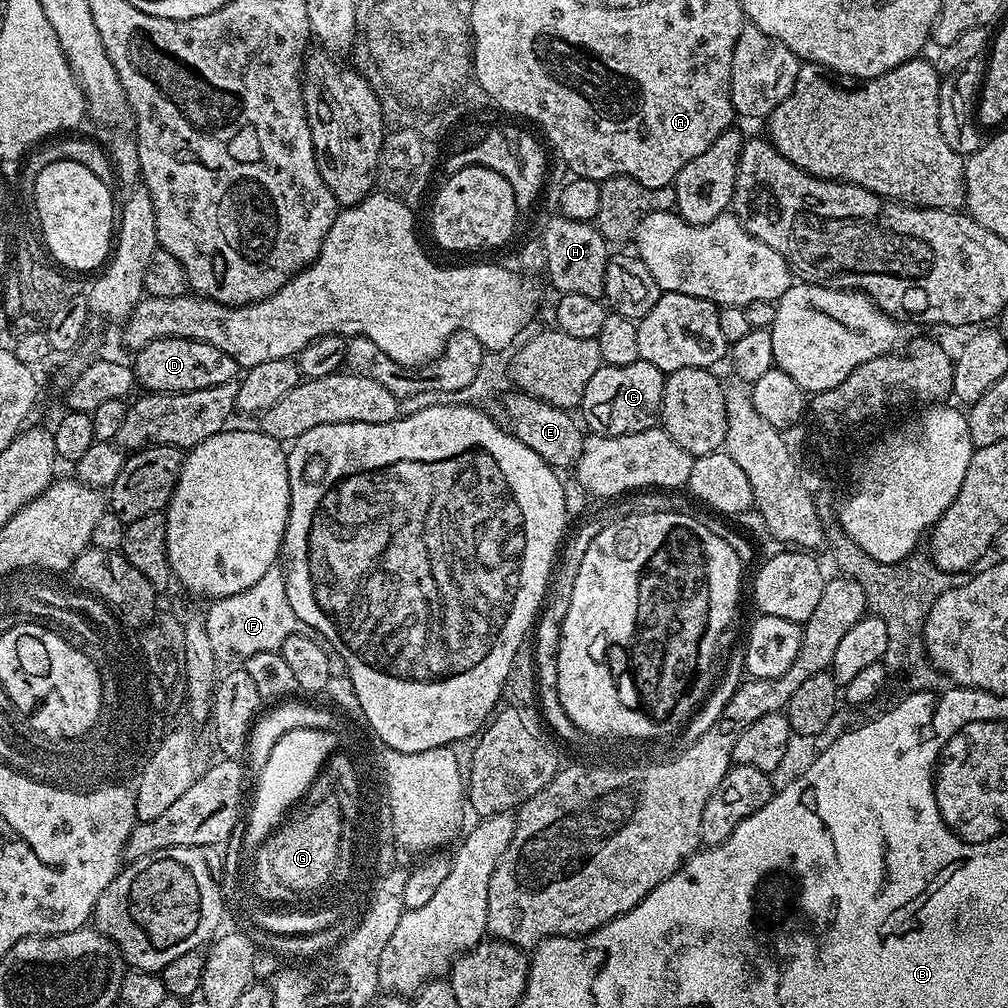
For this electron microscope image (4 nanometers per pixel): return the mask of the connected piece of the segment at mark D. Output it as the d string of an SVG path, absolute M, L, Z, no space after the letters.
M162 336L139 349L135 356L136 361L131 361L130 367L137 385L145 393L202 390L222 386L222 382L236 380L238 376L238 365L230 354L222 354L218 346L181 336Z

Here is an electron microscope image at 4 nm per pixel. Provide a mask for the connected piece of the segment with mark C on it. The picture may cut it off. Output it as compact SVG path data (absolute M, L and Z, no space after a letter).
M642 359L630 362L630 366L604 364L586 382L586 394L582 394L578 409L582 420L584 415L586 428L588 423L587 431L597 436L625 436L657 427L661 423L665 379L666 373L658 370L658 366L650 366L650 362Z

